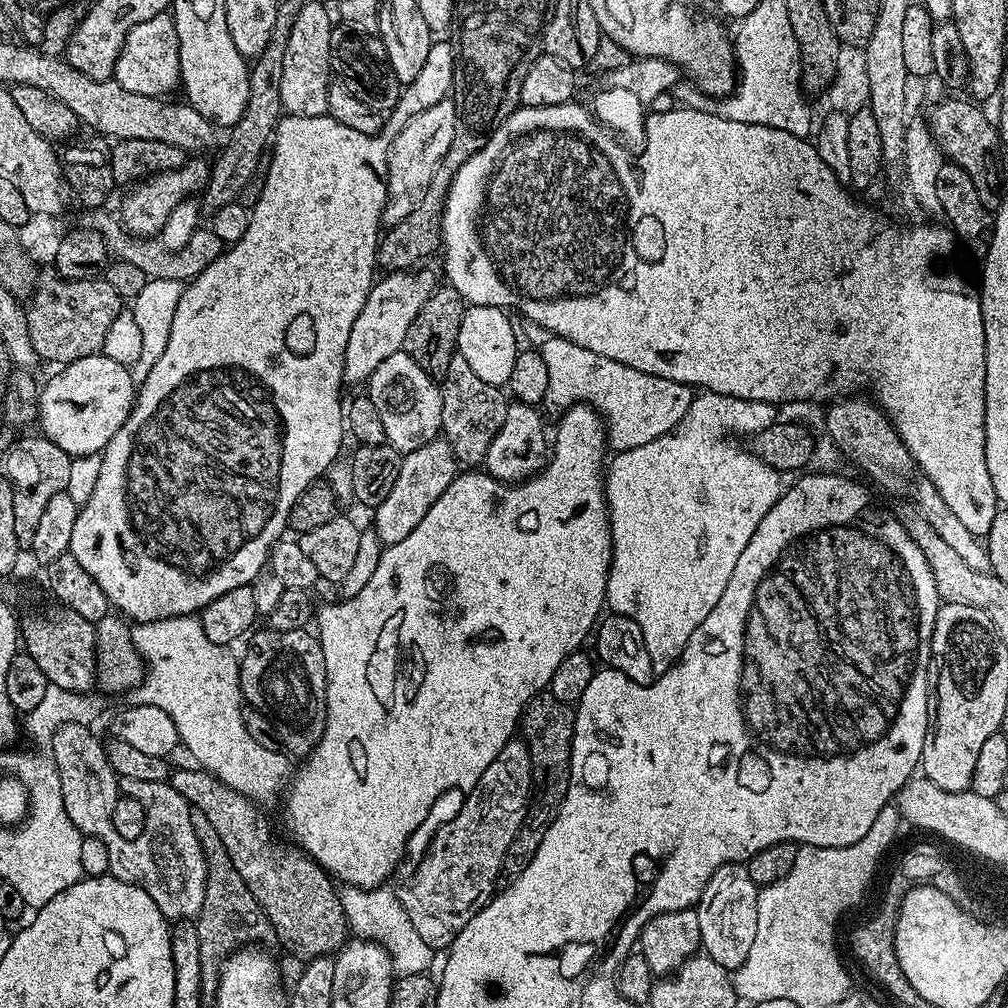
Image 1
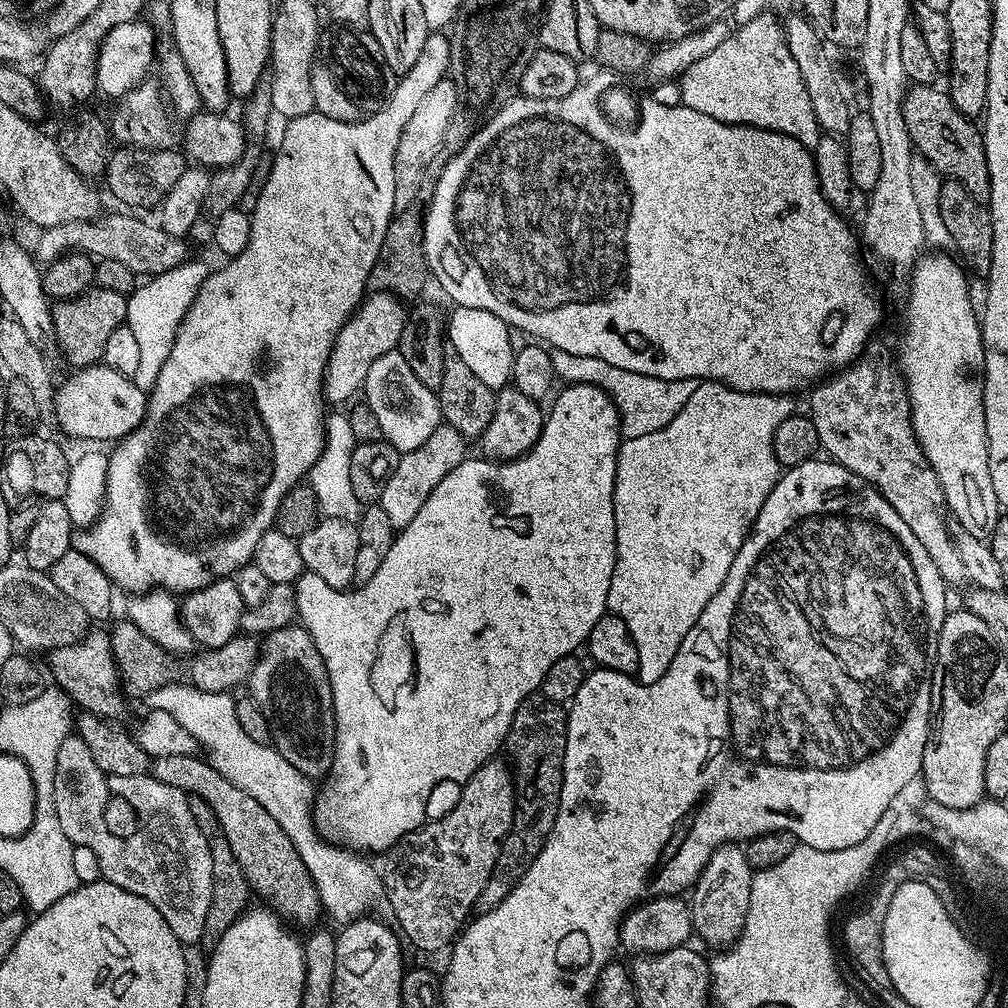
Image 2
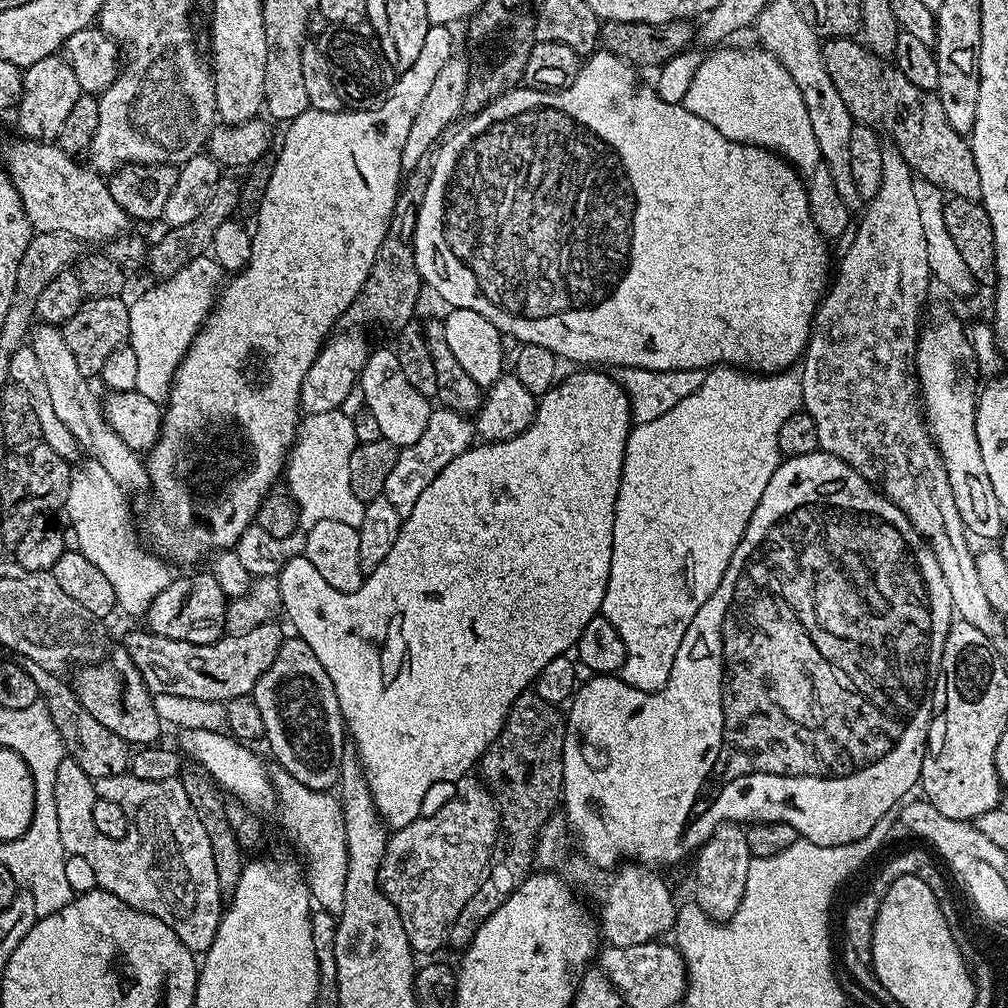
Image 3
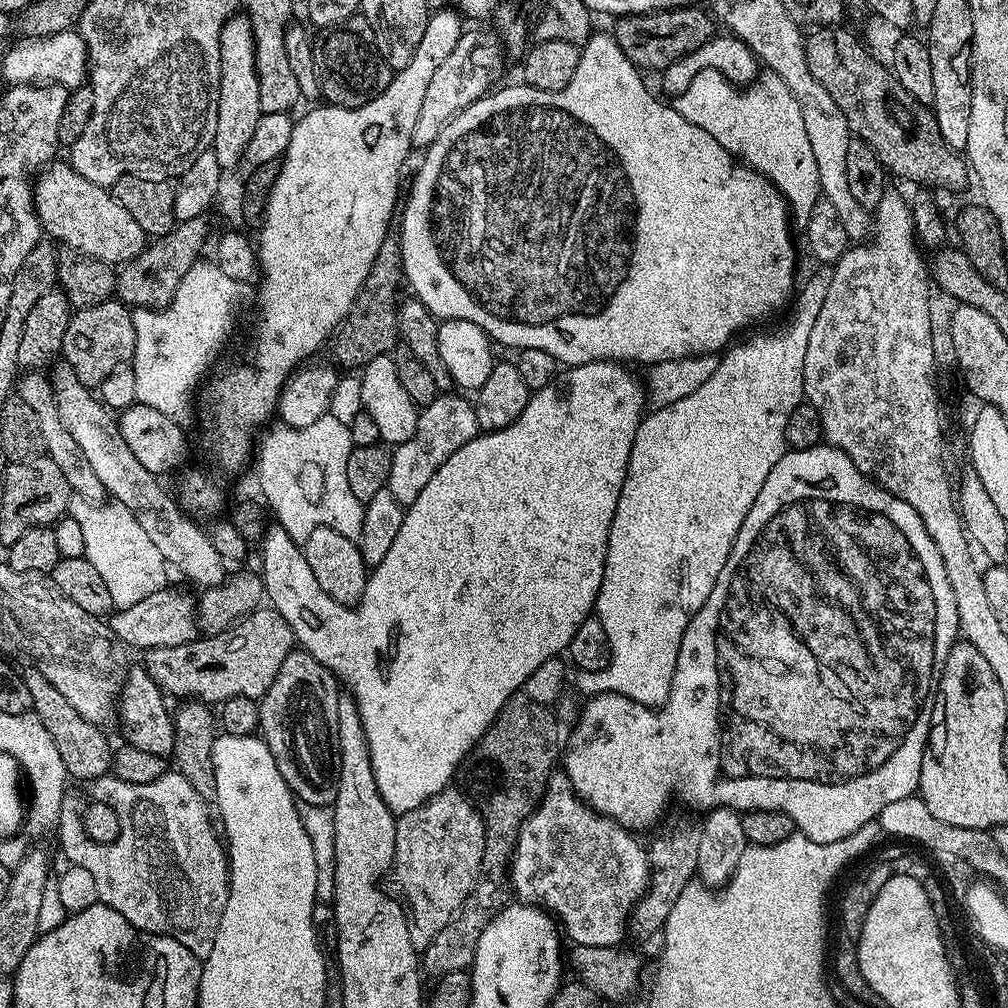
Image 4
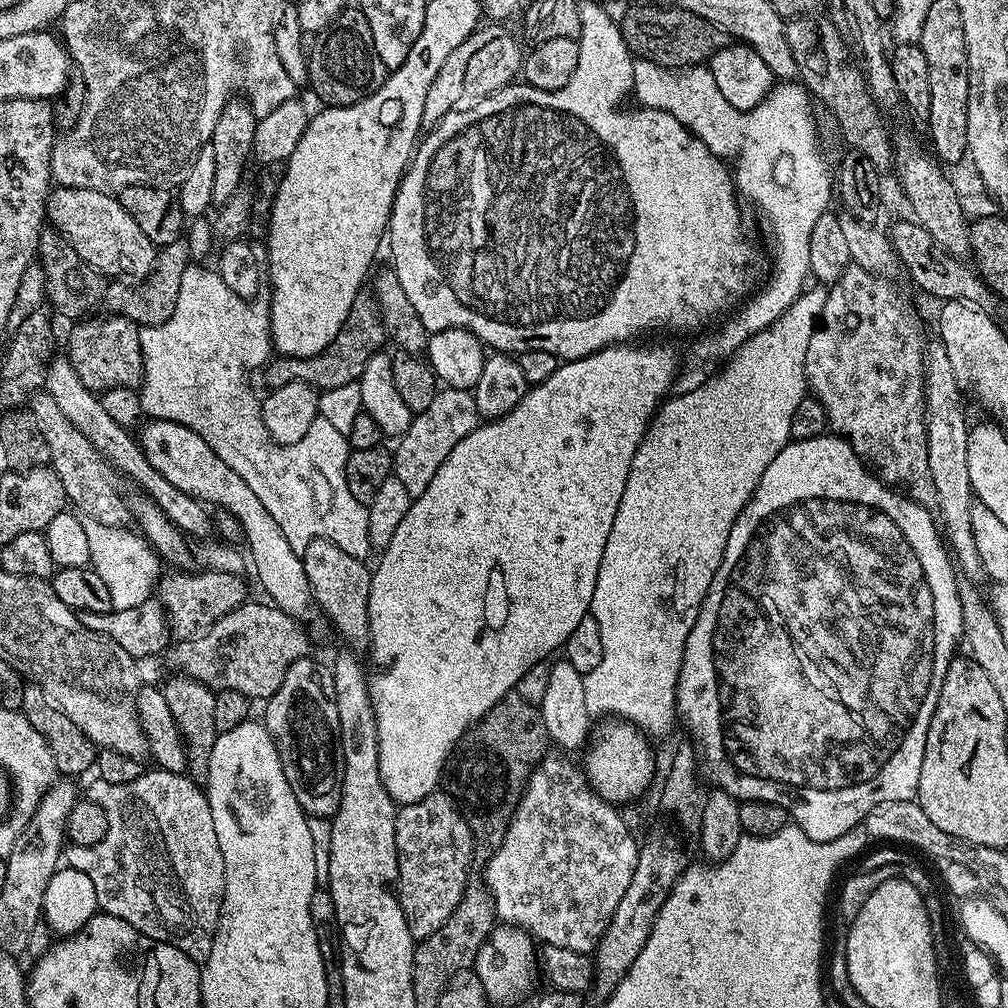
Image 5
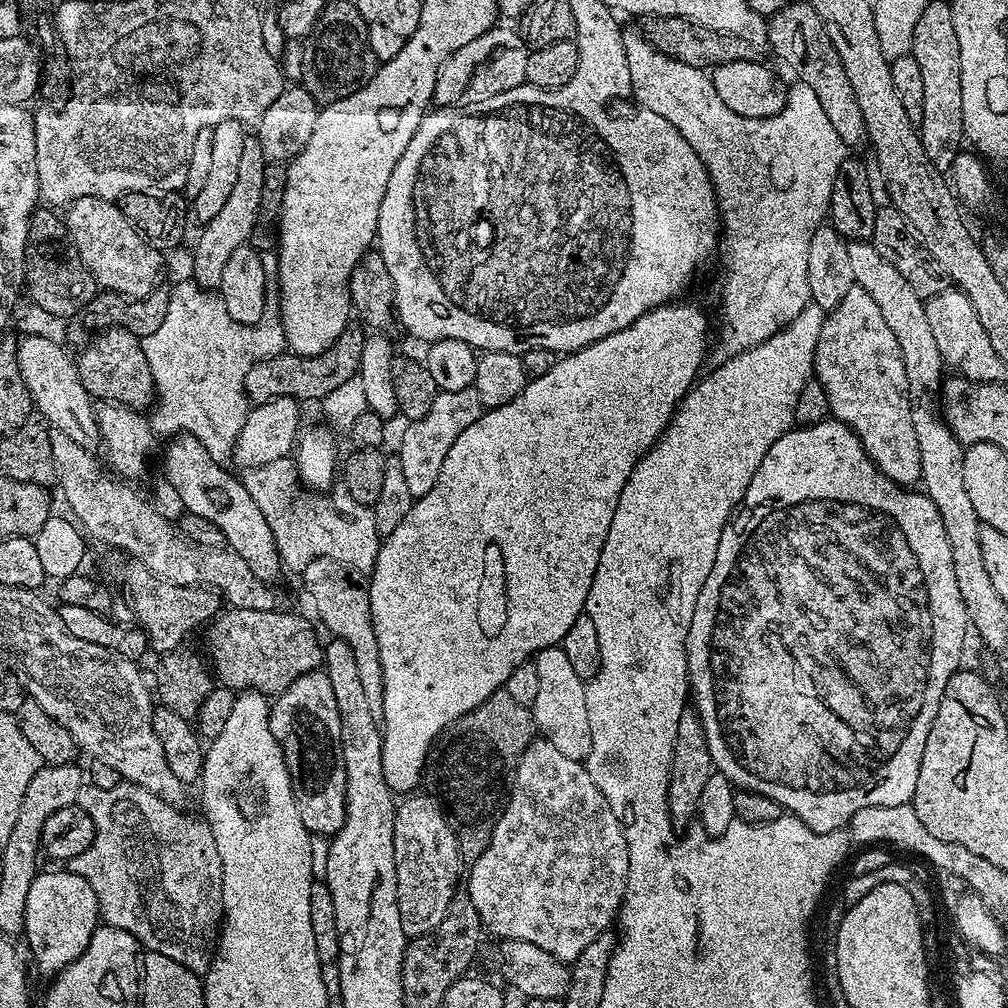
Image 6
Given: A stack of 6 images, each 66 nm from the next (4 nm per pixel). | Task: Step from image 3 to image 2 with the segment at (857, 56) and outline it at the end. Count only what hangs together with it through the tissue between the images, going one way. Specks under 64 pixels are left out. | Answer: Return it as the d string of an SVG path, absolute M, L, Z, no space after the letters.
M930 84L909 87L904 96L904 121L913 149L937 169L944 178L957 180L982 205L988 202L988 163L984 157L982 136L973 121L954 106L947 91Z

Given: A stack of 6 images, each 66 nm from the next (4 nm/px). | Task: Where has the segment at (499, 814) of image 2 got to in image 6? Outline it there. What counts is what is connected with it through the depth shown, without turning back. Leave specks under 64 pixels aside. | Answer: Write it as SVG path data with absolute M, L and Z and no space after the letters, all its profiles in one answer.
M409 795L397 803L394 818L396 901L402 930L408 938L434 930L434 926L446 918L450 902L462 880L460 840L445 805L435 795L416 795Z

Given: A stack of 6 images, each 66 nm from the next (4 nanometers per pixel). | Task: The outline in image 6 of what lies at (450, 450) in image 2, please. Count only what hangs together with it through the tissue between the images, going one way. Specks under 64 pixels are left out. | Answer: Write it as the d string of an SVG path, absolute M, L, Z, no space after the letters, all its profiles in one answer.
M473 386L466 390L437 391L434 403L430 406L430 414L411 421L408 429L400 436L398 457L402 471L406 476L407 487L414 497L425 496L434 490L434 482L438 482L438 473L442 470L450 446L458 439L458 434L478 422L478 418L486 411L482 398L478 398L478 390Z

